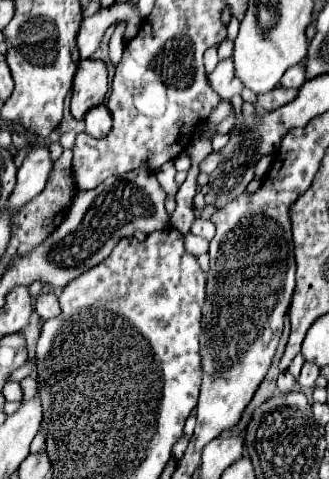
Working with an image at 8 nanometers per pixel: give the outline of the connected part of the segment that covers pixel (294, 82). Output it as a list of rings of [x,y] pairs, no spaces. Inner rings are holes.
[[[299,63],[297,67],[289,67],[289,71],[285,71],[279,85],[299,89],[303,83],[305,83],[305,67],[303,67],[303,63]]]

